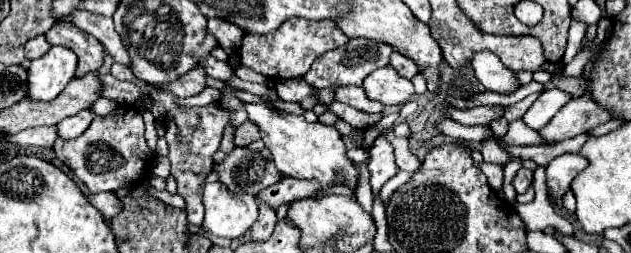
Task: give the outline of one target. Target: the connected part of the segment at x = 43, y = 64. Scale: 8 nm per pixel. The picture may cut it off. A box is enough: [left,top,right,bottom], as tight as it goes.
[29,46,77,102]

